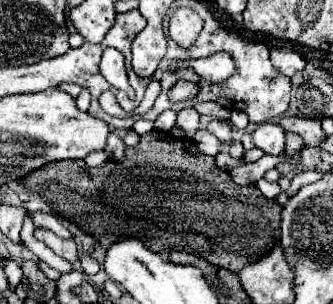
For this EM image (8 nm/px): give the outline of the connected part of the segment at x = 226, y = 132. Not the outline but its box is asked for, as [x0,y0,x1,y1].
[207,120,231,143]

